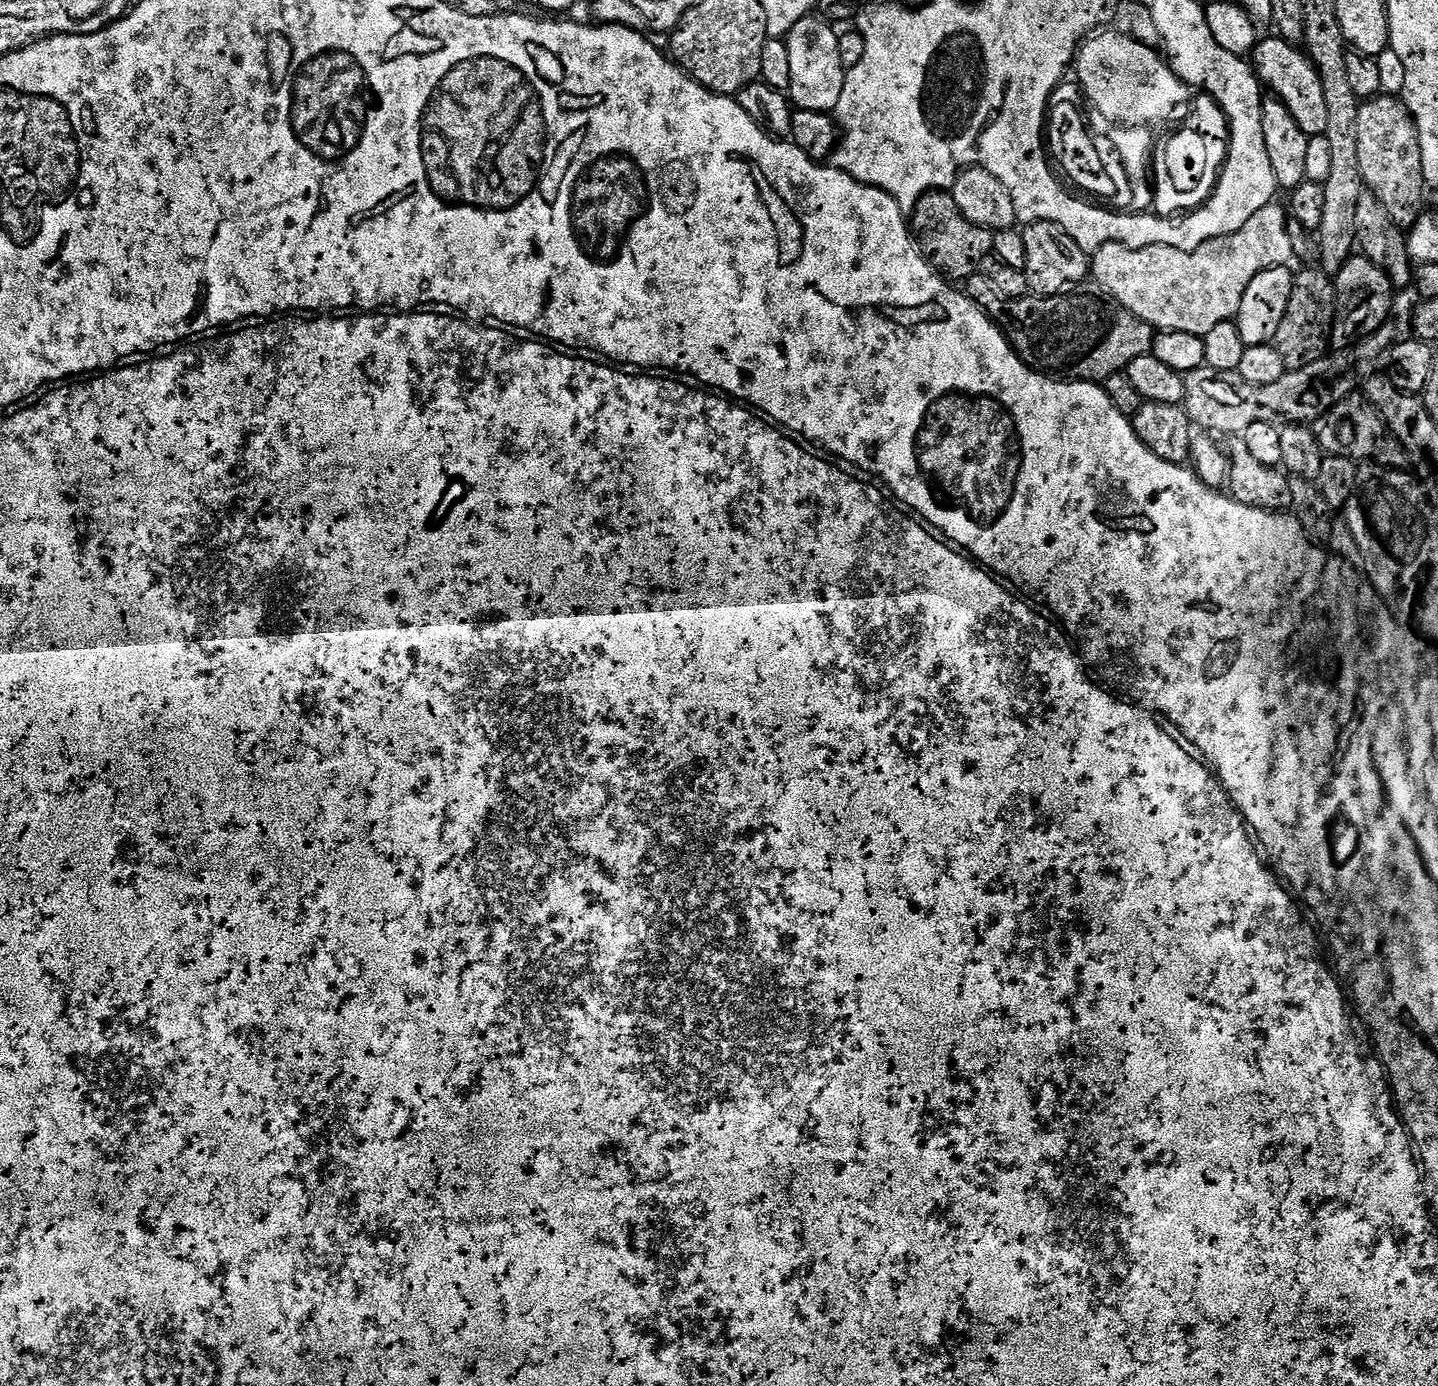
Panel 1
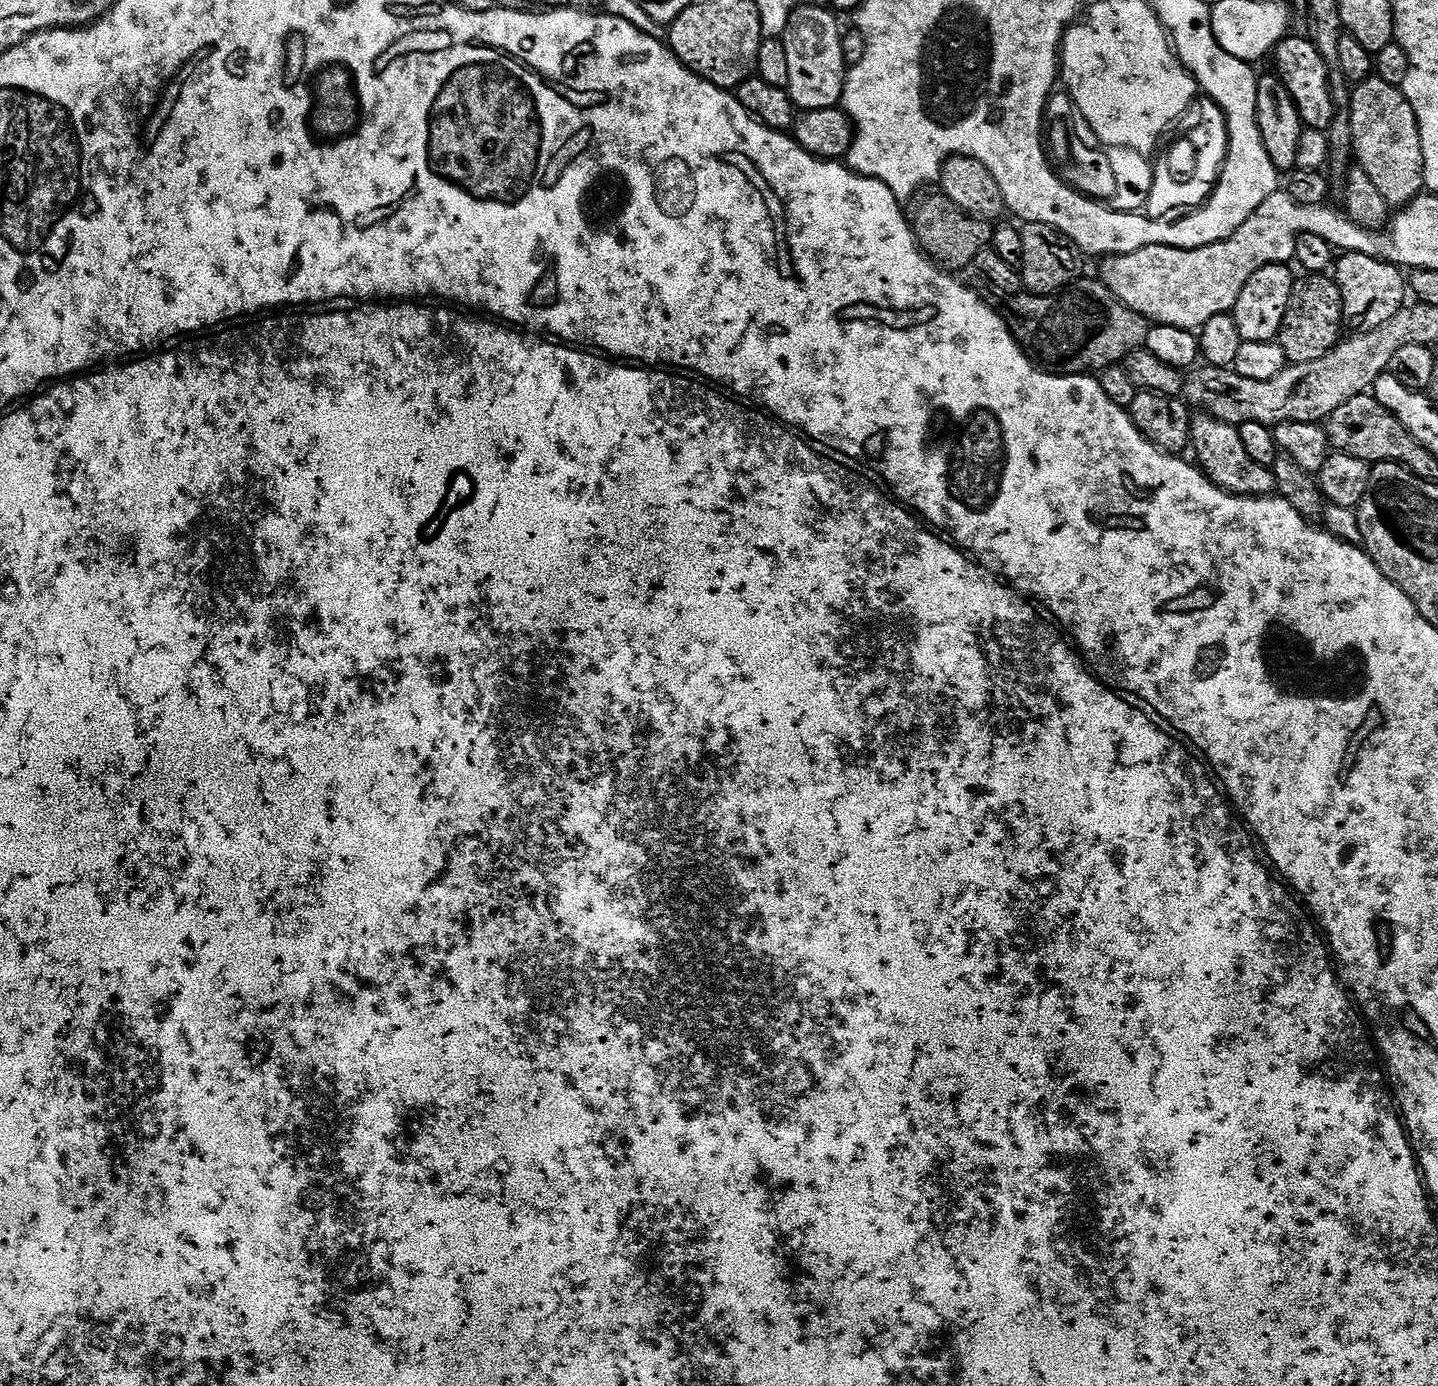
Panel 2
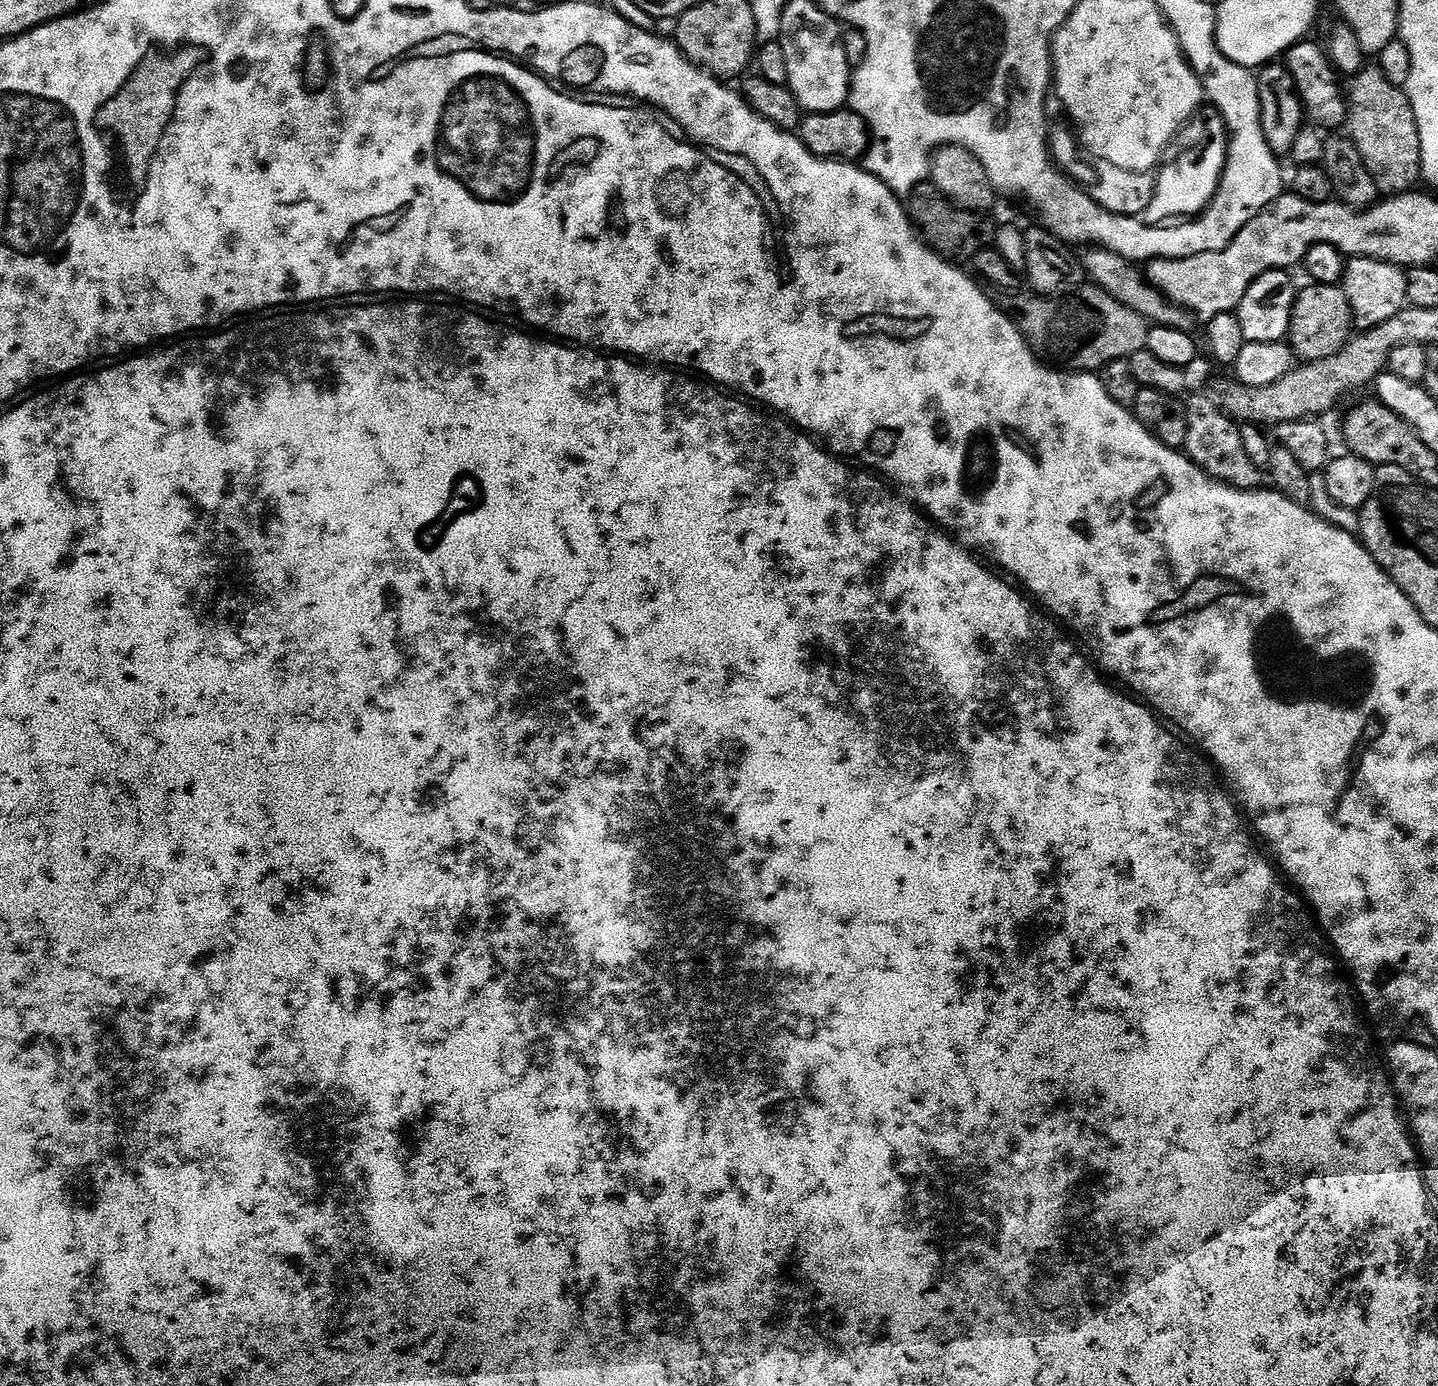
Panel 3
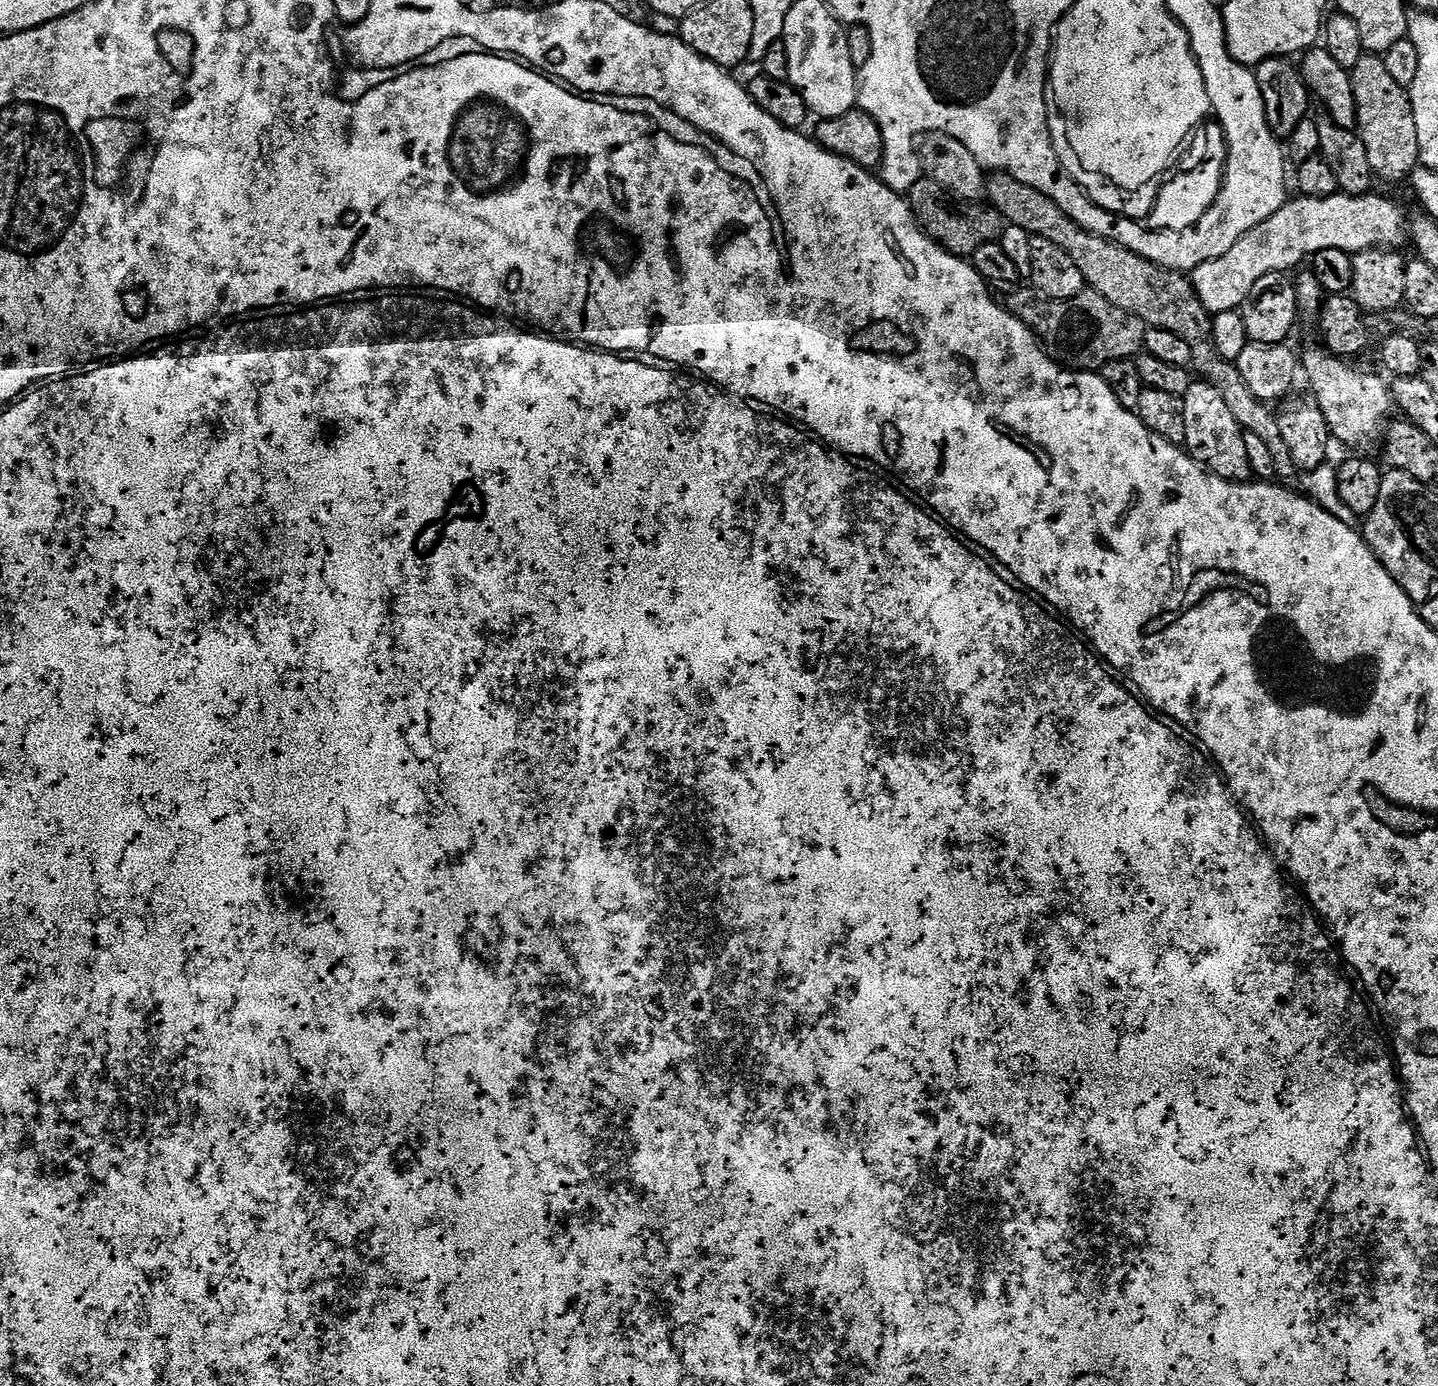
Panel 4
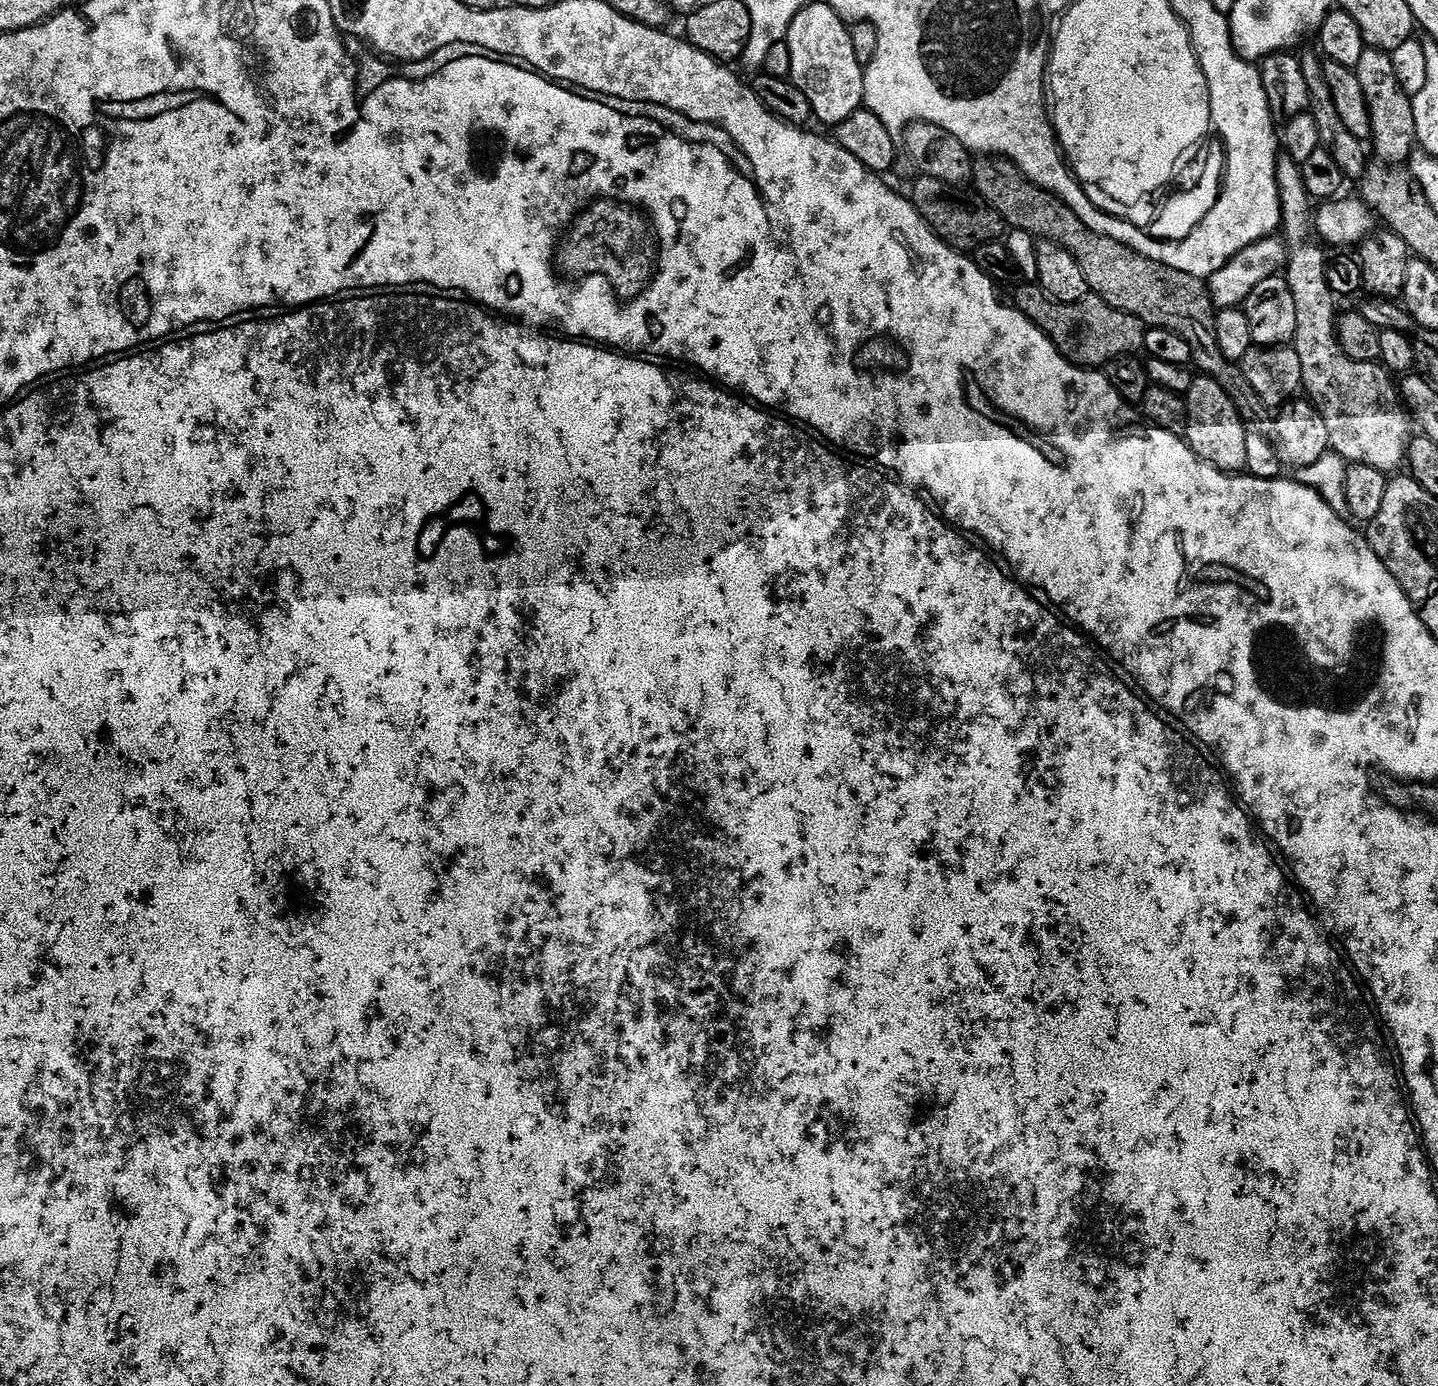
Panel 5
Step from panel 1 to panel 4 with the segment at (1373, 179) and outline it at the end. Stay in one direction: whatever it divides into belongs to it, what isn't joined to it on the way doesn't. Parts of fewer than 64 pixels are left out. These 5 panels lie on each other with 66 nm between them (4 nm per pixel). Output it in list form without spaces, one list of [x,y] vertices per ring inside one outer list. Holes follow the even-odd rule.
[[[1365,54],[1358,58],[1358,66],[1351,68],[1354,102],[1358,102],[1358,122],[1355,131],[1360,133],[1366,146],[1366,158],[1370,158],[1373,177],[1389,180],[1396,184],[1399,180],[1407,181],[1412,171],[1420,164],[1420,147],[1418,146],[1418,126],[1414,126],[1414,110],[1411,95],[1386,70],[1383,55]]]

